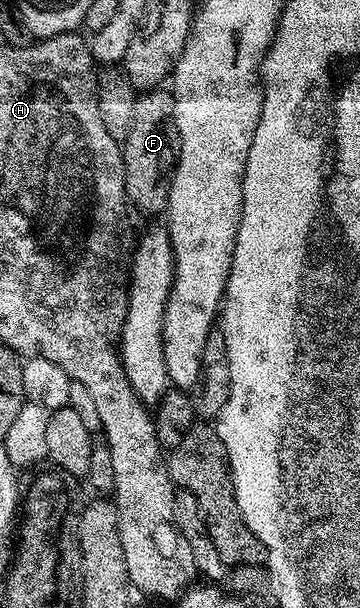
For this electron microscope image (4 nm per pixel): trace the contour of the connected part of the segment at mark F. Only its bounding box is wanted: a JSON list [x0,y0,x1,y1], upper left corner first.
[121,88,179,215]

